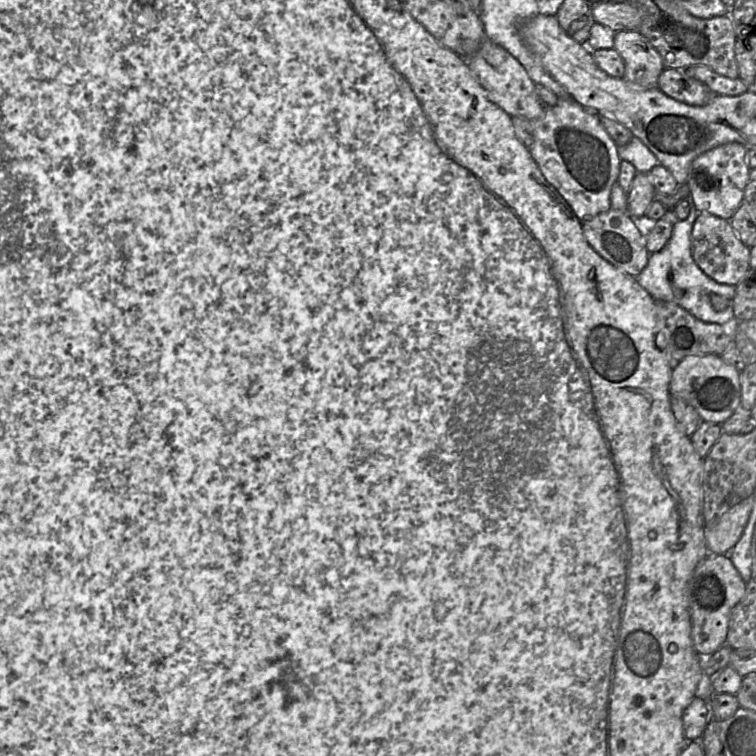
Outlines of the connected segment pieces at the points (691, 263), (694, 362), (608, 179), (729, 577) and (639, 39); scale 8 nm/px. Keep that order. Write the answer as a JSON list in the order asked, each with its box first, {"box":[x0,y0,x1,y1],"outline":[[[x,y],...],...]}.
[{"box":[636,195,744,327],"outline":[[[690,195],[687,199],[690,203],[688,217],[674,223],[668,243],[659,252],[650,253],[646,267],[636,279],[654,300],[674,302],[703,322],[734,327],[737,325],[737,321],[744,320],[734,318],[732,306],[728,306],[722,311],[715,311],[711,304],[711,297],[712,294],[716,294],[732,300],[735,296],[735,286],[714,281],[698,267],[692,257],[692,228],[696,218],[701,213],[696,210]]]},{"box":[670,354,741,424],"outline":[[[716,354],[688,355],[674,363],[670,396],[676,396],[693,406],[702,421],[722,424],[741,407],[740,371]]]},{"box":[530,97,622,221],"outline":[[[571,97],[560,98],[556,105],[545,107],[542,115],[532,121],[532,129],[534,141],[530,153],[545,179],[563,197],[574,214],[581,221],[586,221],[611,209],[611,189],[618,180],[622,160],[618,155],[618,146],[600,121],[600,115]]]},{"box":[689,554,746,656],"outline":[[[708,554],[697,564],[689,582],[689,615],[692,643],[700,656],[710,656],[727,644],[731,611],[745,593],[746,583],[729,555]]]},{"box":[614,31,665,89],"outline":[[[617,31],[614,34],[614,47],[625,64],[624,79],[640,89],[657,88],[658,79],[665,69],[662,58],[639,31]]]}]

